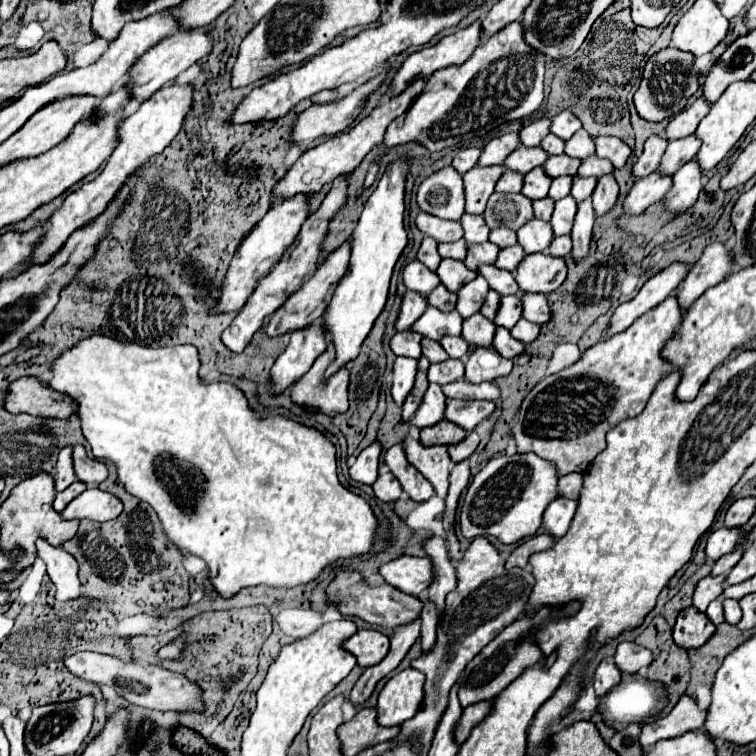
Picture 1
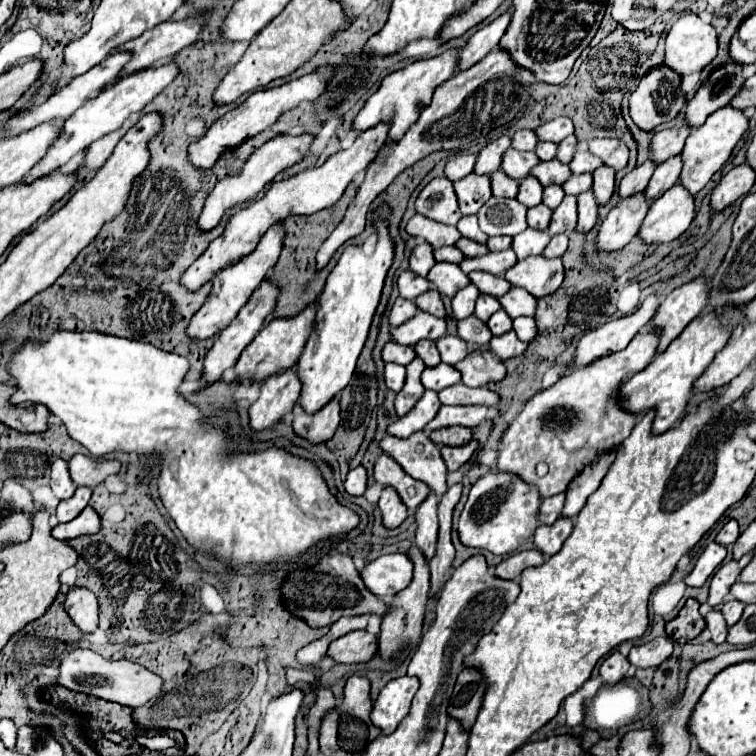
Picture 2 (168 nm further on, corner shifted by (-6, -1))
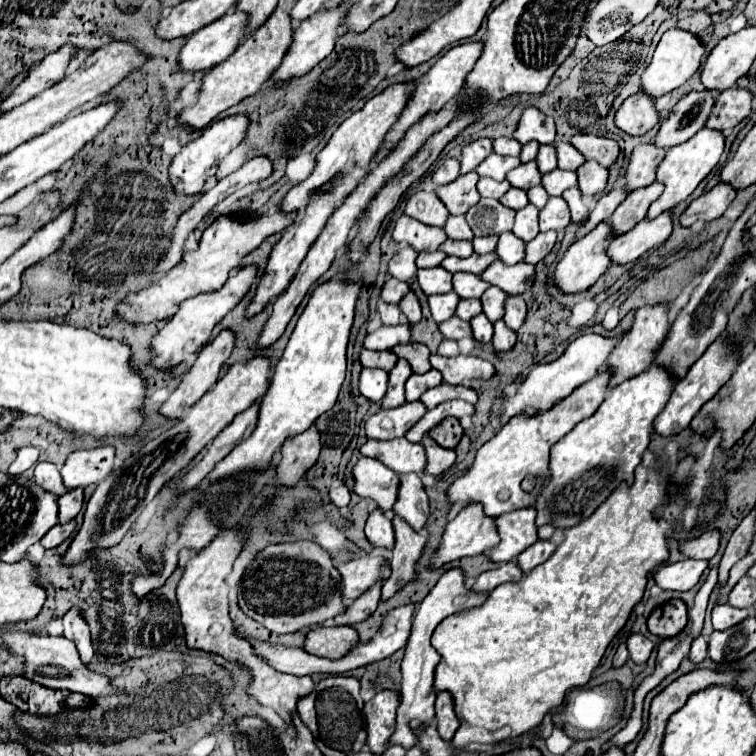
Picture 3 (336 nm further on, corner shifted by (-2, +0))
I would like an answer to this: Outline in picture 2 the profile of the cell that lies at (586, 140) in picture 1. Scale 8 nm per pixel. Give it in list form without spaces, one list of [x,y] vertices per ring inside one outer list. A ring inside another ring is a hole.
[[[570,135],[570,137],[566,137],[564,141],[558,143],[556,159],[558,159],[560,163],[568,163],[568,161],[572,159],[572,153],[574,153],[574,151],[576,151],[576,137]]]

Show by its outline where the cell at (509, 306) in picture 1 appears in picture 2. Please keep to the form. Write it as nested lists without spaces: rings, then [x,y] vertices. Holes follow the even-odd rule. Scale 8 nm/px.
[[[500,309],[500,311],[496,311],[496,313],[488,319],[486,325],[488,325],[488,329],[492,331],[492,335],[498,337],[498,335],[502,335],[502,333],[506,333],[506,331],[512,329],[512,319]]]

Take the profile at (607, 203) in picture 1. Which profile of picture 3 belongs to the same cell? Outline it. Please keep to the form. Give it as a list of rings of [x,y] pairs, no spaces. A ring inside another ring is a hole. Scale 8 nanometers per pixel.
[[[594,160],[584,162],[578,170],[578,188],[582,190],[584,196],[596,196],[604,192],[606,182],[608,182],[608,170]]]

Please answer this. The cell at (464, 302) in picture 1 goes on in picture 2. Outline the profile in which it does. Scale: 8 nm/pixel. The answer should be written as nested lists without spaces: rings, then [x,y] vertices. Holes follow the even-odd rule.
[[[466,285],[464,289],[460,289],[452,299],[452,317],[464,319],[464,317],[472,315],[472,305],[476,305],[478,295],[480,295],[480,291],[474,285]]]

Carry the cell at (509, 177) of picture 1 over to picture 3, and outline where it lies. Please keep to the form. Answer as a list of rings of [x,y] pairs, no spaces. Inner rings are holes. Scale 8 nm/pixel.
[[[480,178],[478,180],[478,192],[480,192],[480,196],[488,196],[488,198],[500,198],[500,196],[504,196],[506,192],[510,190],[510,184],[508,184],[508,180],[504,180],[504,182],[496,182],[496,180],[492,180],[492,178]]]

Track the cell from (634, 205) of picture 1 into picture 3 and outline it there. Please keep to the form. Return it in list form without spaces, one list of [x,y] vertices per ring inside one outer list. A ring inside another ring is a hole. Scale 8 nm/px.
[[[600,222],[588,236],[576,240],[556,266],[554,282],[564,292],[580,292],[590,288],[610,266],[608,244],[614,240],[608,222]]]

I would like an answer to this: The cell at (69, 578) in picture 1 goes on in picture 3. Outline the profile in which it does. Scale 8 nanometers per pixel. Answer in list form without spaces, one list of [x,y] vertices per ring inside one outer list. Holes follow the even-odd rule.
[[[76,606],[76,608],[70,608],[64,618],[64,636],[68,640],[72,640],[80,652],[80,658],[88,664],[94,656],[94,648],[92,648],[92,640],[90,640],[90,628],[88,628],[88,622],[84,620],[84,614],[82,614],[82,608]]]

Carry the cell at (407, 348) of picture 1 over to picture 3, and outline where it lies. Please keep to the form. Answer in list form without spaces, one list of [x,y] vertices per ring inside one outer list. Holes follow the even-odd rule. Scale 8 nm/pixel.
[[[362,350],[360,354],[360,362],[364,368],[384,368],[386,372],[390,372],[396,366],[398,356],[392,356],[390,350],[384,352],[372,352],[372,350]]]

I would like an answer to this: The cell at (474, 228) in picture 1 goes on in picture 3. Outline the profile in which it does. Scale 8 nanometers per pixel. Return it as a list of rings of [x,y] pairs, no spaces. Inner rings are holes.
[[[450,216],[444,226],[448,238],[452,240],[472,240],[474,232],[468,228],[468,222],[464,216]]]

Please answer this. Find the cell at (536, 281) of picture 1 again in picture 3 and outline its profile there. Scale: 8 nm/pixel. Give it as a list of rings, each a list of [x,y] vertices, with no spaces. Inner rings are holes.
[[[496,260],[488,266],[486,272],[480,274],[480,278],[492,286],[502,288],[510,296],[520,296],[534,286],[534,274],[536,268],[532,264],[518,262],[514,266],[508,266],[502,260]]]

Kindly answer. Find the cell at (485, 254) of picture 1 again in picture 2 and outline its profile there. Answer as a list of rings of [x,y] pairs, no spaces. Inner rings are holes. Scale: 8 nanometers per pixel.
[[[460,237],[460,241],[456,241],[456,249],[460,249],[464,253],[464,257],[480,257],[480,255],[488,253],[486,245],[480,245],[480,243],[464,239],[464,237]]]

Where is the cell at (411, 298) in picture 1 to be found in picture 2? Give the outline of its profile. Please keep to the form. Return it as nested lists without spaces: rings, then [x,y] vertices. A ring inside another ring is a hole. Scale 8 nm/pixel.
[[[398,297],[396,303],[394,303],[394,307],[392,307],[392,311],[390,311],[390,325],[392,325],[392,327],[402,325],[404,321],[412,319],[416,311],[418,311],[418,309],[416,309],[416,305],[414,305],[412,301],[404,301],[402,297]]]

